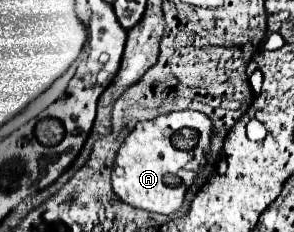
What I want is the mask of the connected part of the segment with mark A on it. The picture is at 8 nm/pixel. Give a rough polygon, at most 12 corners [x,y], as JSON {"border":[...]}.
{"border":[[169,112],[139,122],[117,152],[113,192],[157,214],[181,210],[195,154],[163,130],[191,126],[211,146],[211,118]]}

